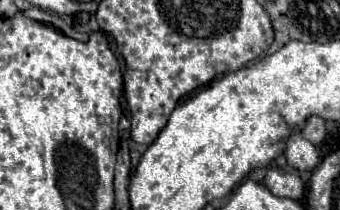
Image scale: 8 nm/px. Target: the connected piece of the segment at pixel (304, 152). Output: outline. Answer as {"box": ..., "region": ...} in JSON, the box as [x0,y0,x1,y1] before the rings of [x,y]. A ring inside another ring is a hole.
{"box":[286,133,320,171],"region":[[[292,133],[286,143],[286,161],[298,171],[312,171],[320,161],[320,151],[314,143],[302,137],[302,133]]]}

